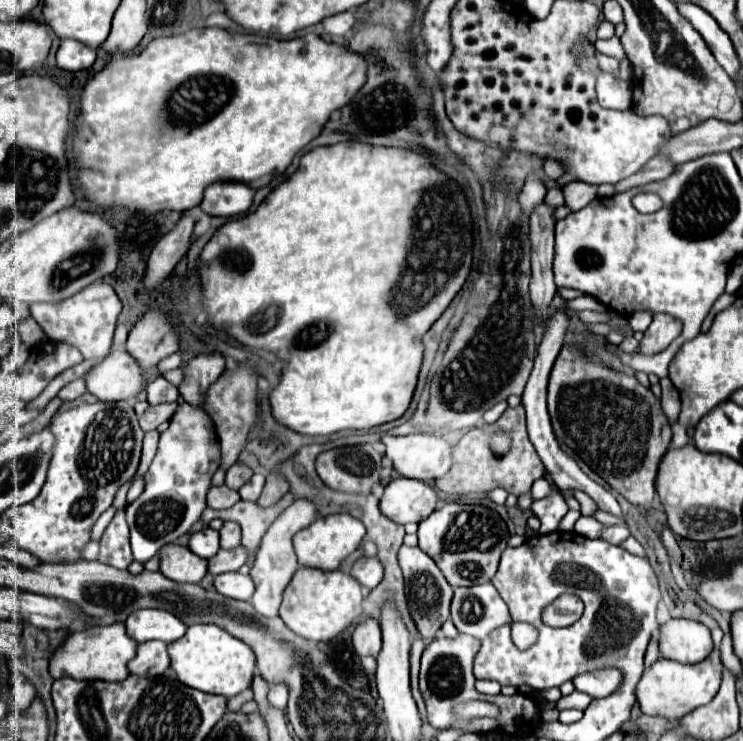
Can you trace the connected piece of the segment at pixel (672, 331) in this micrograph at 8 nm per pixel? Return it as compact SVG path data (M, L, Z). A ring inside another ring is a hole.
M654 314L652 324L644 332L640 342L640 354L656 354L664 350L678 334L682 332L682 320L676 320L670 314Z

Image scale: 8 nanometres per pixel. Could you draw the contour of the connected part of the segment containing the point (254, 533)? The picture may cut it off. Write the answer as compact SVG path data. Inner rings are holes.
M240 500L238 504L234 504L228 510L212 510L208 508L202 516L202 520L208 524L212 518L222 518L224 522L232 520L238 522L242 528L242 546L250 548L252 556L256 554L262 534L264 534L264 510L268 508L260 508L256 502L244 502Z

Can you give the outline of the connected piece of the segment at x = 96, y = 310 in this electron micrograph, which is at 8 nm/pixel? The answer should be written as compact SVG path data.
M90 284L88 290L80 290L78 294L46 304L32 304L30 314L40 324L44 334L54 342L70 342L80 350L84 360L88 358L104 358L110 352L116 318L122 310L122 304L108 284Z

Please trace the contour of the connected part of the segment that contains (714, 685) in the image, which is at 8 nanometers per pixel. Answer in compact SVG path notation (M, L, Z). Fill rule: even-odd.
M714 648L704 662L692 664L692 666L680 664L676 660L660 658L652 666L644 668L634 694L640 704L640 710L646 716L660 716L666 720L678 720L678 718L686 716L688 712L696 710L698 706L704 706L706 702L710 702L714 698L714 694L718 692L720 678L722 678L722 662L720 662L718 648Z

